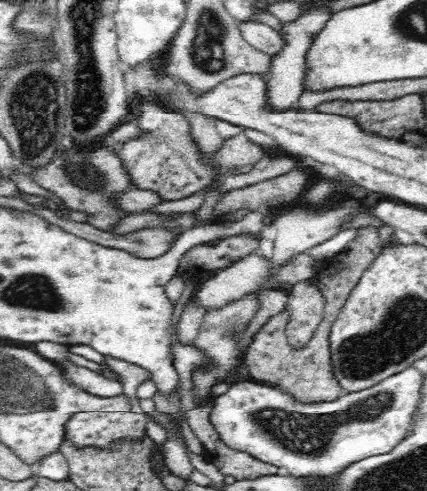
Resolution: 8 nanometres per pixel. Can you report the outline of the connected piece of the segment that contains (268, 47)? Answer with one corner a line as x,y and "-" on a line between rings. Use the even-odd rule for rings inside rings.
238,21
238,29
240,29
240,35
262,53
276,55
284,47
284,39
280,31
276,31
270,25
256,23
256,21

